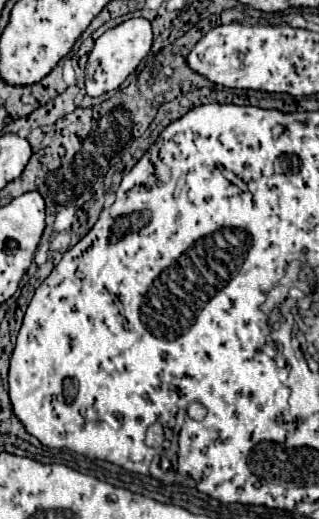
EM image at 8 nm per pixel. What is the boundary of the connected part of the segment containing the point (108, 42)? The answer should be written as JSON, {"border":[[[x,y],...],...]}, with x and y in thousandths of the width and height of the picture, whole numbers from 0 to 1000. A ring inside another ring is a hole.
{"border":[[[404,37],[342,60],[329,60],[304,79],[292,98],[279,102],[273,137],[266,137],[266,164],[273,183],[317,187],[342,175],[373,171],[373,164],[404,148],[404,141],[467,106],[480,87],[480,60],[461,37]]]}

